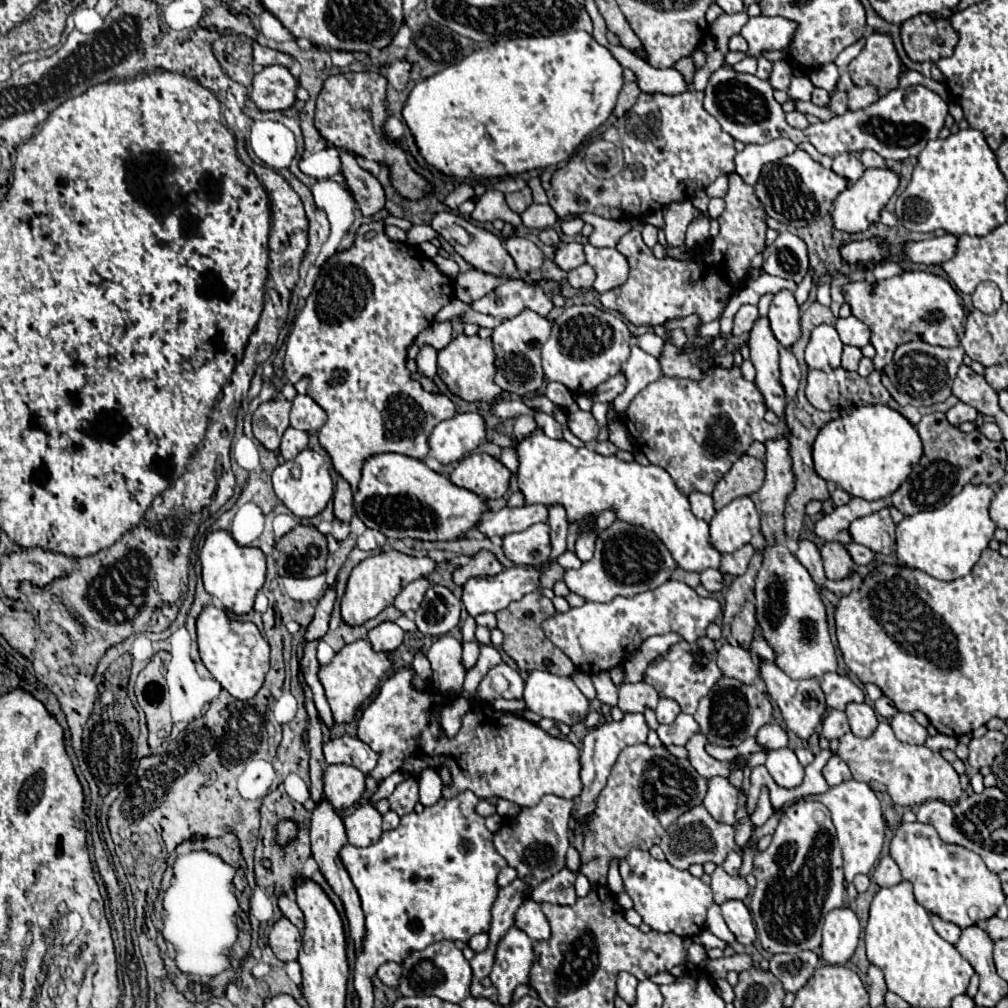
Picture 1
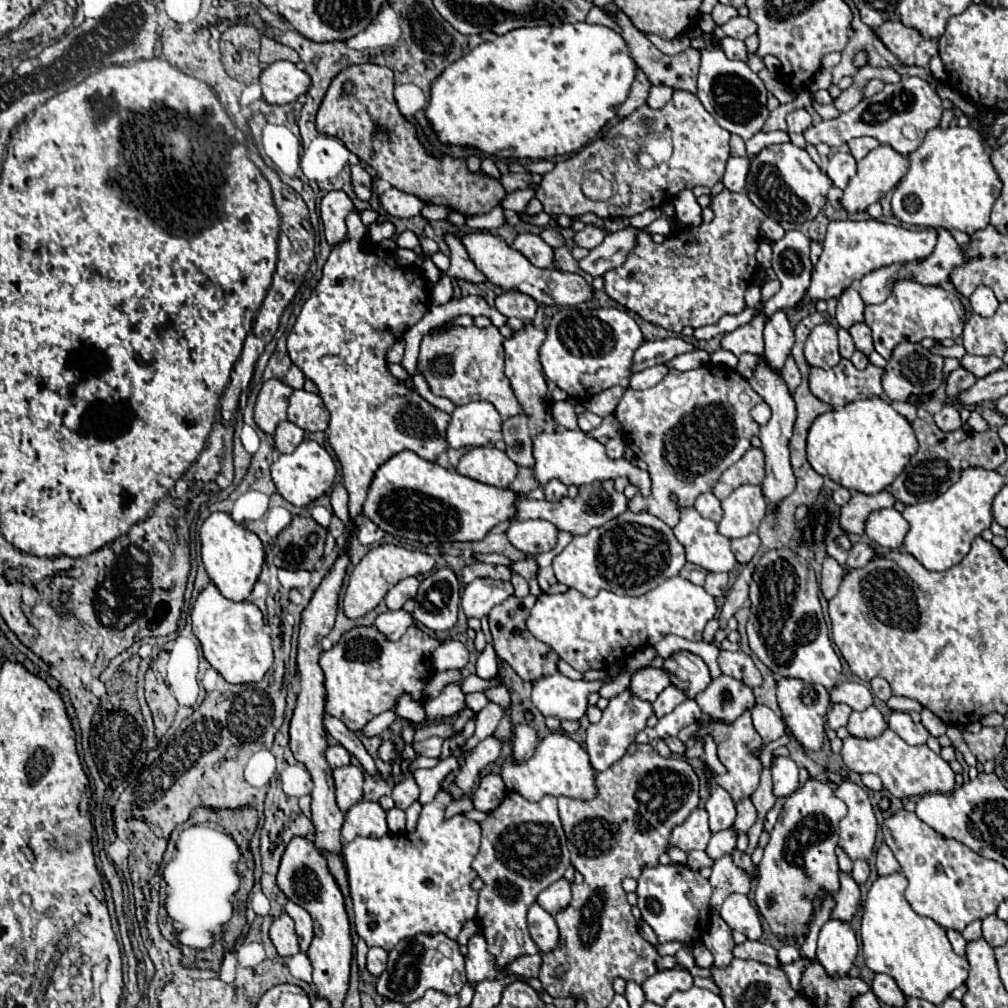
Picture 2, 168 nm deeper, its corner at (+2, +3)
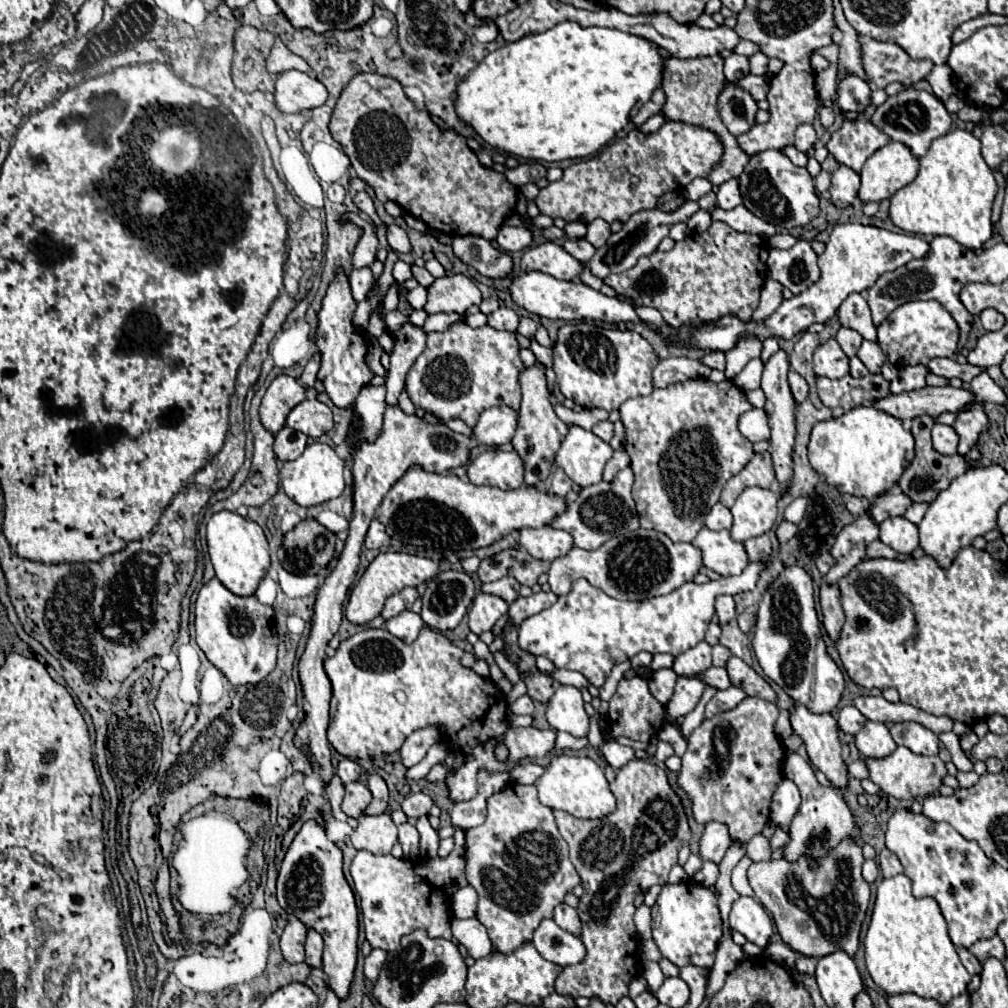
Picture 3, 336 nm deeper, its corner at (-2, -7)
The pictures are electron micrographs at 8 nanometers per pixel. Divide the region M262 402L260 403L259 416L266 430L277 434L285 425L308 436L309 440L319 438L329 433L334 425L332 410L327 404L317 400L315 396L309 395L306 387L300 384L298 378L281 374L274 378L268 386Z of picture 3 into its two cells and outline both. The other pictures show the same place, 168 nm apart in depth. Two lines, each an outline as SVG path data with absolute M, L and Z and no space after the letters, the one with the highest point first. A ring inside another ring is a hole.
M285 374L275 377L268 387L262 395L259 416L266 430L275 435L286 425L288 412L310 395L298 378Z
M310 395L288 412L286 425L312 440L331 431L334 417L327 404Z

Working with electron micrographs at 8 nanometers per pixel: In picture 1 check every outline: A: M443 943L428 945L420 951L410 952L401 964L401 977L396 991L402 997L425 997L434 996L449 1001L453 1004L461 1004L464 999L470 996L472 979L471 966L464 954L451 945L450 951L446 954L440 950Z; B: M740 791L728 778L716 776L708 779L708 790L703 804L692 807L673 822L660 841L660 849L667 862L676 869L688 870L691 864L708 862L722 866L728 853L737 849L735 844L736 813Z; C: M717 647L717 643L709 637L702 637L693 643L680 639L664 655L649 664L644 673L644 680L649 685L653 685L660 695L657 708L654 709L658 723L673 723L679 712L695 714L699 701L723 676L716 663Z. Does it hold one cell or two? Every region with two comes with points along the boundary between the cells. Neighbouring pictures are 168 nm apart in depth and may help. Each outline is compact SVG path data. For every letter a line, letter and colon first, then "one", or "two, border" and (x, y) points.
A: one
B: two, border (703, 804), (704, 808), (716, 820), (735, 826)
C: two, border (660, 698), (662, 696), (672, 698), (678, 704), (681, 711)

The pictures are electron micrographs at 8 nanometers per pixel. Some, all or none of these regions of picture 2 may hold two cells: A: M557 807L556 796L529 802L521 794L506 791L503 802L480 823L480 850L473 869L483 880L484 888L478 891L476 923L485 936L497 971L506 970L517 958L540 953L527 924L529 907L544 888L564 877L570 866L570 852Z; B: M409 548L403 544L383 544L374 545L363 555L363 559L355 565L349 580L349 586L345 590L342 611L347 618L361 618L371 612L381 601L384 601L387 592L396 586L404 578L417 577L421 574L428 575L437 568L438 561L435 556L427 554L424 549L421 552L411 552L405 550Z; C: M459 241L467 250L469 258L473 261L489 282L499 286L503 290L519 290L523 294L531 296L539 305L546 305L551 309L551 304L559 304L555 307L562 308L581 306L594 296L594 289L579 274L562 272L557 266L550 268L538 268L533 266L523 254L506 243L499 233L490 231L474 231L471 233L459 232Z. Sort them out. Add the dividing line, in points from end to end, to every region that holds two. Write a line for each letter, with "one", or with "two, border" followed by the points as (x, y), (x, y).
A: one
B: one
C: one

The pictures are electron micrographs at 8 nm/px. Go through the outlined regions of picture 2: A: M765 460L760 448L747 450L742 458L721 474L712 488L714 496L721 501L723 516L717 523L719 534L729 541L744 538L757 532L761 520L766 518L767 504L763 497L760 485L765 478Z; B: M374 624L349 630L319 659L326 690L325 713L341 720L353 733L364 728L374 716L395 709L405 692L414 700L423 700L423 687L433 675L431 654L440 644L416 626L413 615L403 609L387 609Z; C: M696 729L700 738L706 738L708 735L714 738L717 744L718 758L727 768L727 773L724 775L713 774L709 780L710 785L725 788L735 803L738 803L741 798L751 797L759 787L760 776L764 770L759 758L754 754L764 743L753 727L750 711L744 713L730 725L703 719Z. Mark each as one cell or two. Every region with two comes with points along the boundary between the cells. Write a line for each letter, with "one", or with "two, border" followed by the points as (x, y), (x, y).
A: two, border (759, 485), (739, 485), (721, 501)
B: two, border (414, 624), (395, 640), (385, 637), (374, 626)
C: one

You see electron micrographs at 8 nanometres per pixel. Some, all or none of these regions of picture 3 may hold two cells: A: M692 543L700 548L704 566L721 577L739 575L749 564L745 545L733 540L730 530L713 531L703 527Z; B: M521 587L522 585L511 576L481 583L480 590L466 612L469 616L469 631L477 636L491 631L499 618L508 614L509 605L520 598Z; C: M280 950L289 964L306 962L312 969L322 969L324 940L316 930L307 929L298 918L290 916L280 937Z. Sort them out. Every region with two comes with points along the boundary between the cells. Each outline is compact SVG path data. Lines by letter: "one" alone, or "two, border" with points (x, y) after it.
A: one
B: two, border (479, 590), (498, 595), (508, 605)
C: two, border (308, 929), (303, 945), (304, 961)

